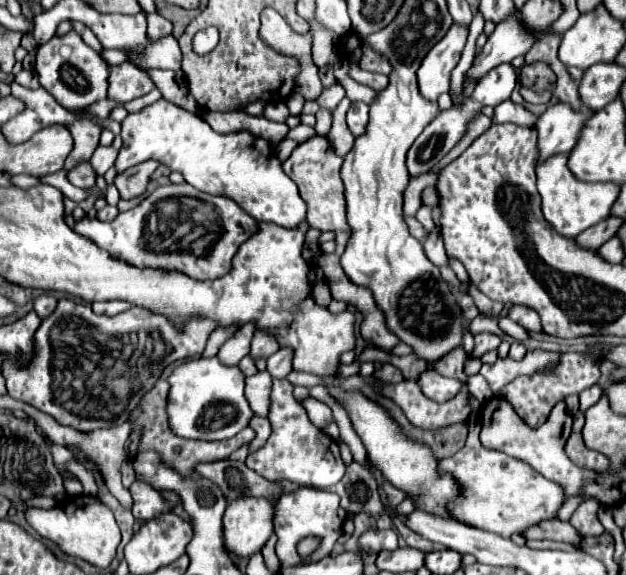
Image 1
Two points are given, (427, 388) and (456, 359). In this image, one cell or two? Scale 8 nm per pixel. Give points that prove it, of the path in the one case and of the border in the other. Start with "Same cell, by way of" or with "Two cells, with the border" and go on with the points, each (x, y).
Two cells, with the border (430, 367), (433, 370), (436, 370), (436, 372), (438, 372), (438, 374), (440, 374), (441, 376), (456, 378), (460, 380), (462, 385)

